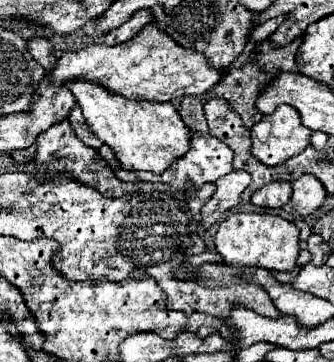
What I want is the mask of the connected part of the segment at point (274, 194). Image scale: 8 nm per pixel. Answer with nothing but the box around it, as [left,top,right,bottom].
[251,182,291,208]

